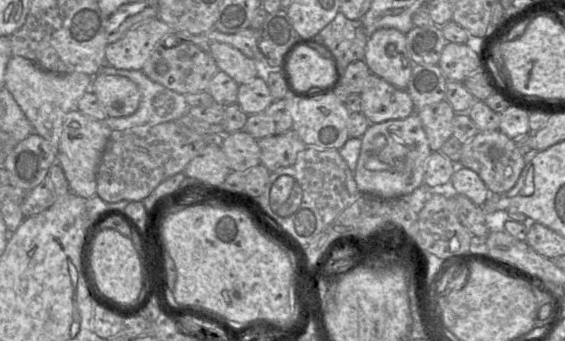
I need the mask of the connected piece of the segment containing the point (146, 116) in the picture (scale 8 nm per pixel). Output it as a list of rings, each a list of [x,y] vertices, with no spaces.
[[[105,64],[98,74],[127,77],[137,84],[141,92],[140,104],[134,114],[127,117],[108,117],[105,120],[105,124],[112,131],[176,121],[188,113],[189,106],[185,95],[152,81],[142,70],[122,70]]]

